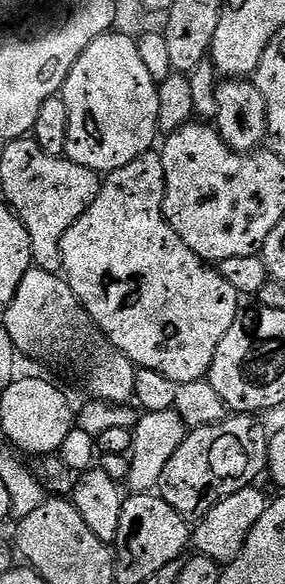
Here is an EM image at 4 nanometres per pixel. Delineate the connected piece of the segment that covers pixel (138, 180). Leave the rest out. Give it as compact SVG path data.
M151 151L145 153L143 157L132 159L132 163L128 163L128 167L120 167L114 173L105 174L102 186L92 203L92 207L88 207L88 211L84 211L84 215L80 215L80 219L76 219L74 226L64 235L62 240L62 273L102 336L122 352L133 366L139 369L160 371L160 375L168 375L168 379L182 385L203 380L209 374L212 359L216 355L216 347L220 347L220 339L224 339L224 335L228 335L228 327L232 327L232 323L238 318L240 294L236 291L236 287L231 287L228 284L224 279L224 275L218 273L213 264L197 257L182 242L180 235L176 235L173 227L166 222L166 217L162 214L165 194L166 180L164 179L164 163L162 162L161 152Z

